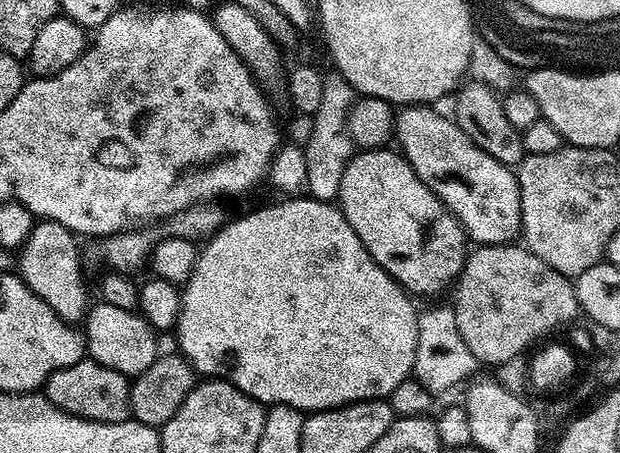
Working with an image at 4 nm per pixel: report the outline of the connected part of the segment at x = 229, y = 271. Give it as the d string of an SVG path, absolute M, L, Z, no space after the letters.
M310 196L279 201L283 202L263 206L260 210L251 210L232 222L230 219L219 227L216 234L206 239L189 280L181 286L181 308L173 331L173 337L179 341L178 353L187 359L196 375L224 378L241 388L241 392L272 406L292 406L304 412L314 412L348 406L361 400L390 399L393 388L412 377L419 320L417 309L411 303L414 301L398 282L391 279L389 272L385 272L385 268L381 268L381 264L377 264L377 260L369 256L365 244L361 244L357 232L349 228L349 220L345 220L334 201L322 202Z

